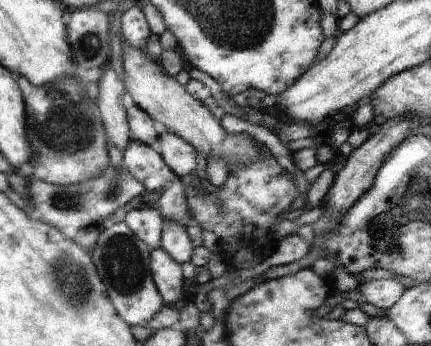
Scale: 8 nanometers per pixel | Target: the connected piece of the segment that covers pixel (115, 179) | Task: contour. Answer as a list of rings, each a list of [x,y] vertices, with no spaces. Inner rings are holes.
[[[122,161],[121,168],[106,167],[100,171],[100,175],[90,177],[82,183],[74,185],[54,185],[31,177],[27,185],[26,193],[32,199],[36,215],[42,222],[48,225],[66,229],[86,229],[96,225],[98,227],[106,217],[110,217],[116,209],[125,207],[134,197],[145,197],[145,185],[142,181],[136,181],[136,177],[130,175],[126,163]]]

